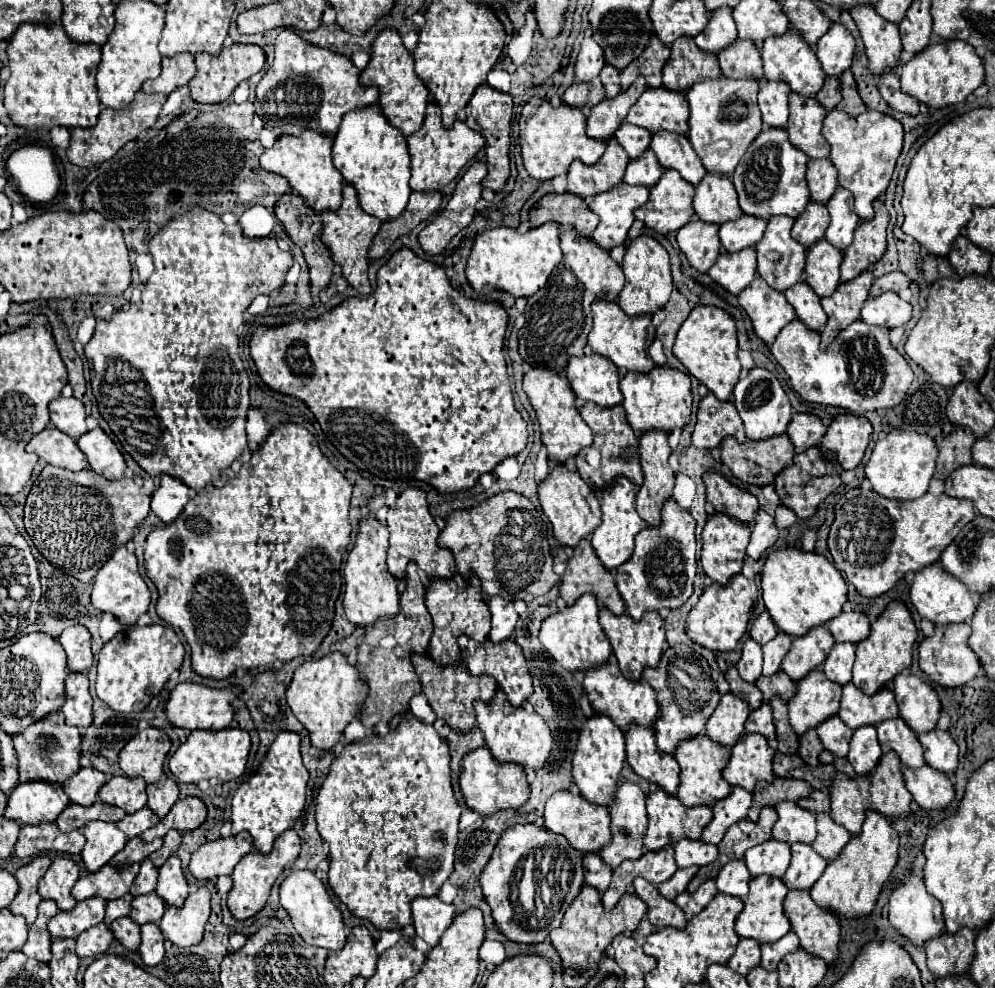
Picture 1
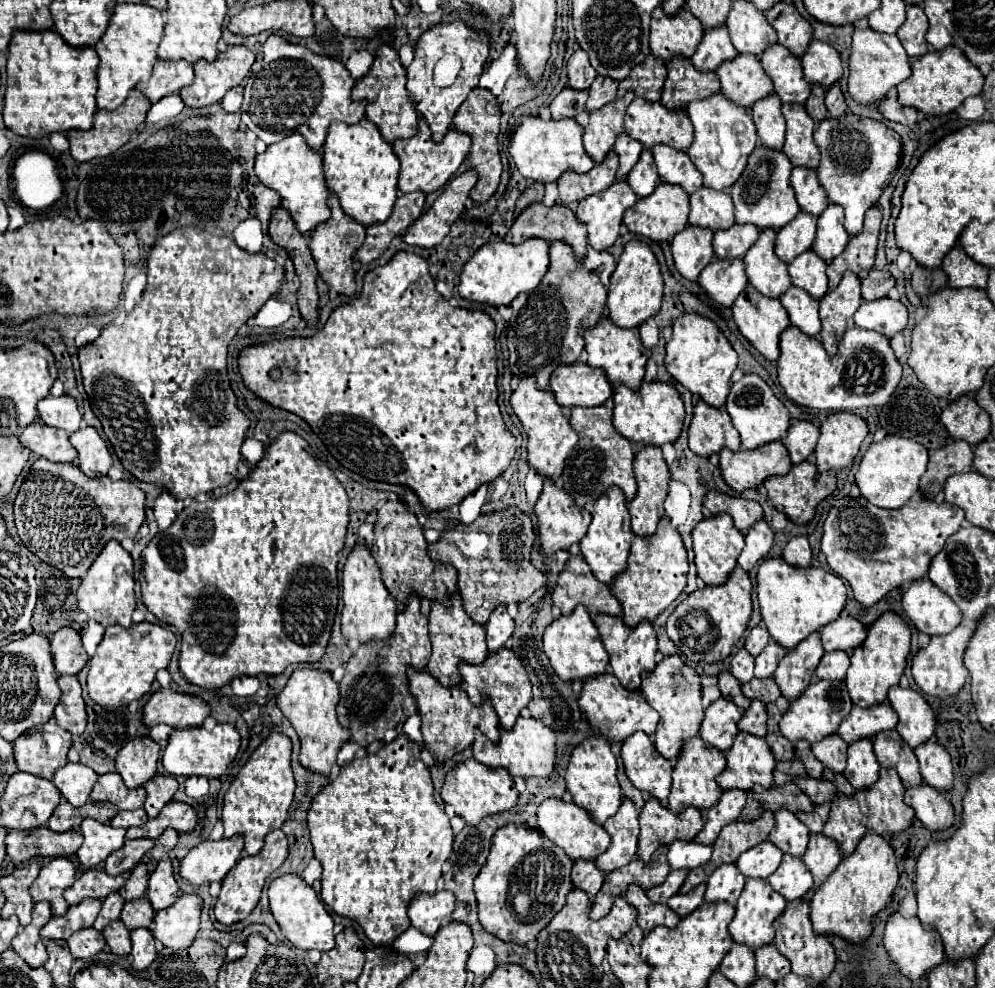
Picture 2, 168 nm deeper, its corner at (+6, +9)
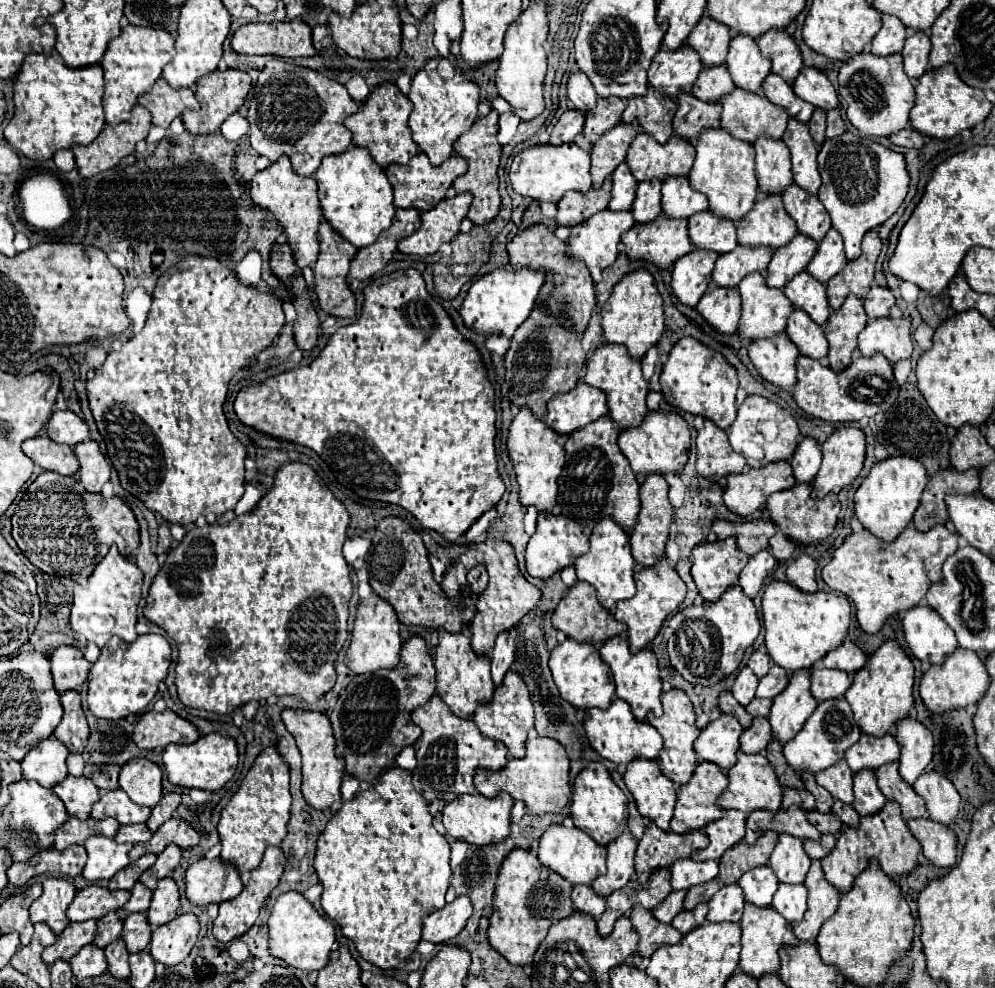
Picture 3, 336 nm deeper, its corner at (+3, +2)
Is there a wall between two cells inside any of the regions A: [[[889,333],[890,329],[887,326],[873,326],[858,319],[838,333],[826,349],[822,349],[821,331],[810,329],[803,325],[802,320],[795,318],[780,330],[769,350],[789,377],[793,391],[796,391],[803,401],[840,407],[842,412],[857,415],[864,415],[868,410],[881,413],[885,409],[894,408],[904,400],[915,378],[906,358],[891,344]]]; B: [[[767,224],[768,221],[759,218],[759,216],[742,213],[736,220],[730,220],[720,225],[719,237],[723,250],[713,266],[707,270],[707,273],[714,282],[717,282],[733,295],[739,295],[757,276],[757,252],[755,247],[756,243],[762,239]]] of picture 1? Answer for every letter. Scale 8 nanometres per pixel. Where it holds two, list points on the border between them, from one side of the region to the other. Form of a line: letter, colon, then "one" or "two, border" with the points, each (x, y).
A: one
B: two, border (754, 247), (746, 246), (736, 251), (723, 250)

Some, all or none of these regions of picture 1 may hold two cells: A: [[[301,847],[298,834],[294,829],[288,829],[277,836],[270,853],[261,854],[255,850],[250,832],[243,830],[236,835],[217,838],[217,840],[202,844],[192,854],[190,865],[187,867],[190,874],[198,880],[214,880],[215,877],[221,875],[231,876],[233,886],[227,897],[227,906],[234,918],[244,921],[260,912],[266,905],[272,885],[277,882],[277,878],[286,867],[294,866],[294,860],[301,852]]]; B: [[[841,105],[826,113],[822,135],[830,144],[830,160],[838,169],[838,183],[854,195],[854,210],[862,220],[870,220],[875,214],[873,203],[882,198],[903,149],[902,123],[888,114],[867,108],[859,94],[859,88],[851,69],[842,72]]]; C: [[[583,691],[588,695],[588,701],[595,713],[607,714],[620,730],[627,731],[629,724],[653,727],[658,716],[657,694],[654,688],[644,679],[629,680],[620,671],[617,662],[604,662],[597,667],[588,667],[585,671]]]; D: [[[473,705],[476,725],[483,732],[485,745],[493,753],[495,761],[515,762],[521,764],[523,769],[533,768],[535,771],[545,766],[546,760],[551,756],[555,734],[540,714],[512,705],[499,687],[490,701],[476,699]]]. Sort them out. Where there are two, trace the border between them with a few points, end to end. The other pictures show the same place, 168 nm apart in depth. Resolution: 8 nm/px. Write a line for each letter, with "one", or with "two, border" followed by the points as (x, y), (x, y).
A: two, border (254, 849), (246, 853), (235, 864), (231, 875)
B: two, border (842, 104), (851, 115), (856, 115), (867, 109)
C: one
D: one

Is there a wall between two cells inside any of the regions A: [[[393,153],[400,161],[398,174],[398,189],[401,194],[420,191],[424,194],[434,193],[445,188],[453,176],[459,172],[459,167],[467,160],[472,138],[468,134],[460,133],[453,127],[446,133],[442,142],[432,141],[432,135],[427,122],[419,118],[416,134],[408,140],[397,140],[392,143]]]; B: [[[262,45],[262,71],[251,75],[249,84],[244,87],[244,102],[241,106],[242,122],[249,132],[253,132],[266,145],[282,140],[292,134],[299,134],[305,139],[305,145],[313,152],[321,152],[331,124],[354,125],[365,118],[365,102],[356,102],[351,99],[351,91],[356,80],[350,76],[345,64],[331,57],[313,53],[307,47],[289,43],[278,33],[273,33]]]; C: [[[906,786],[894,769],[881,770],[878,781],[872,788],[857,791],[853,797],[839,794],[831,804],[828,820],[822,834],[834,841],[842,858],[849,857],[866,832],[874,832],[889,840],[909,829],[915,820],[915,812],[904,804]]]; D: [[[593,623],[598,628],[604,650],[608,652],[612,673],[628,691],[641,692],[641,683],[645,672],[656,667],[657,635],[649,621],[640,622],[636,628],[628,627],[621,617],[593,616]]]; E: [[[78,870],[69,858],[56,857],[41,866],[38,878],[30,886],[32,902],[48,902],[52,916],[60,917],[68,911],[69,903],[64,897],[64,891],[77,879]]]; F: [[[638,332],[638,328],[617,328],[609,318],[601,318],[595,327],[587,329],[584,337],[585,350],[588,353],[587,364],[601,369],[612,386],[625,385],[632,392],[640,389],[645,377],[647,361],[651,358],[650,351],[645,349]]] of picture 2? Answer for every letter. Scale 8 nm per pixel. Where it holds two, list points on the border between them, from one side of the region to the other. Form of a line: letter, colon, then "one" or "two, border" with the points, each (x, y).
A: one
B: one
C: one
D: one
E: one
F: one

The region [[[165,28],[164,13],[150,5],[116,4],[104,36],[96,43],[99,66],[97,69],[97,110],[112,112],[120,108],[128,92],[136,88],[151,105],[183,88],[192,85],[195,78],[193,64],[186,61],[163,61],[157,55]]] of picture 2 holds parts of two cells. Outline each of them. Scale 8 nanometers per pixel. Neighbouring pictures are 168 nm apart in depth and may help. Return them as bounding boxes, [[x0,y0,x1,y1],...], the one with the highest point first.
[[95,4,165,112],[136,59,195,105]]

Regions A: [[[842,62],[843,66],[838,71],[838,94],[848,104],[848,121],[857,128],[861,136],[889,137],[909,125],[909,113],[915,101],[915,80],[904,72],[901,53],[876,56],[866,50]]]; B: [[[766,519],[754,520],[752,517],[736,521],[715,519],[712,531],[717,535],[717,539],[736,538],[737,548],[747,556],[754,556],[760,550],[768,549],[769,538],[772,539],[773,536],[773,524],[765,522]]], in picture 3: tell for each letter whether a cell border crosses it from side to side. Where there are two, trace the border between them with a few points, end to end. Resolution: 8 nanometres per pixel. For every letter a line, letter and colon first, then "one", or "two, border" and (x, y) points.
A: one
B: one

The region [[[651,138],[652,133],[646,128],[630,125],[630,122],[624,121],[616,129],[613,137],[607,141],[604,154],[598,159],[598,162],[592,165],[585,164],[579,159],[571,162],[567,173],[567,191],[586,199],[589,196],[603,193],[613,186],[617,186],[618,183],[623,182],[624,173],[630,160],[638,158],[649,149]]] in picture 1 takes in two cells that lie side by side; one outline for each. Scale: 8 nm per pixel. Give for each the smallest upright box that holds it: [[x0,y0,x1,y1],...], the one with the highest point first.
[[613,121,652,159],[567,137,630,199]]

